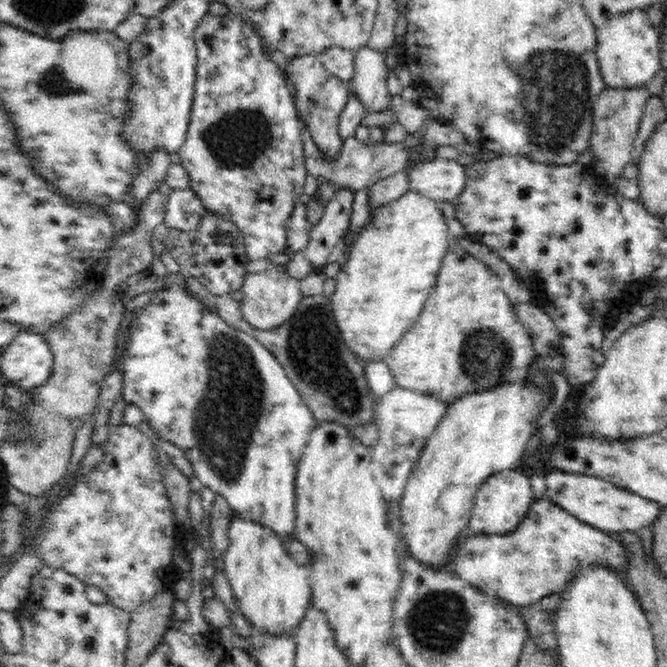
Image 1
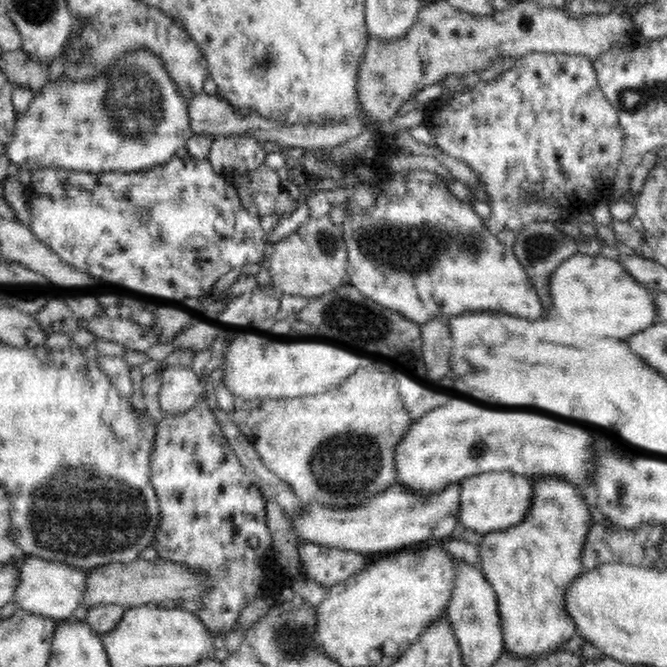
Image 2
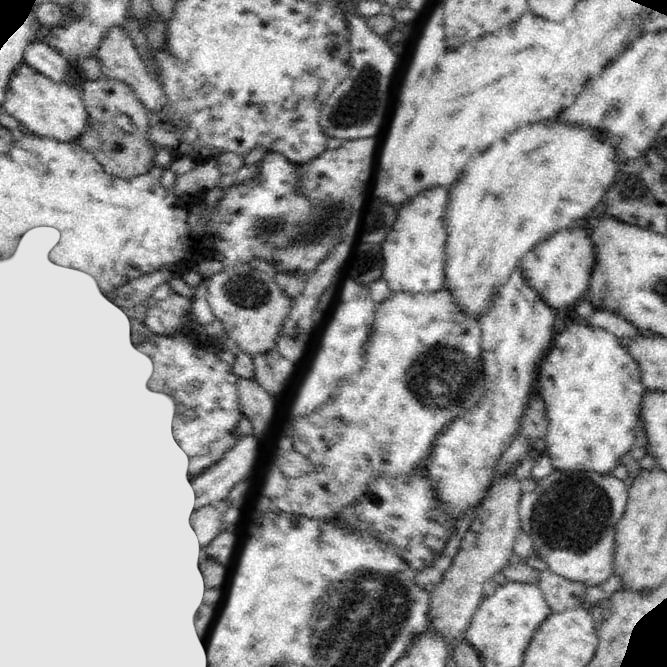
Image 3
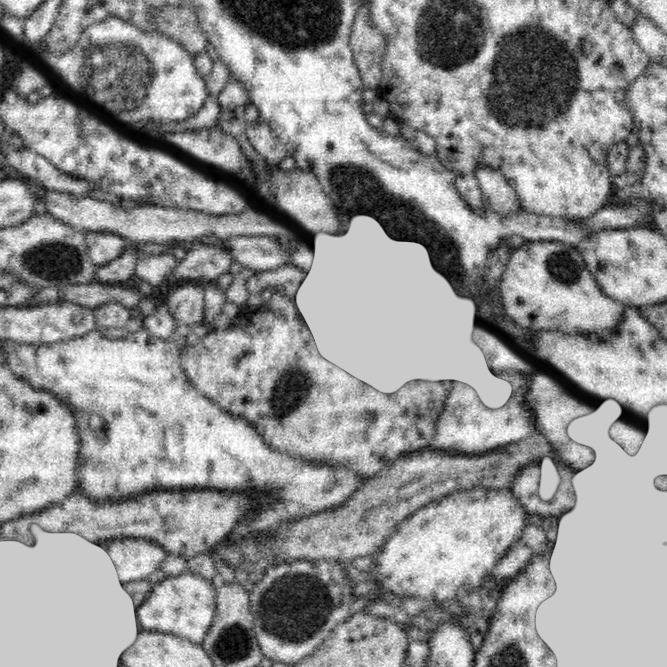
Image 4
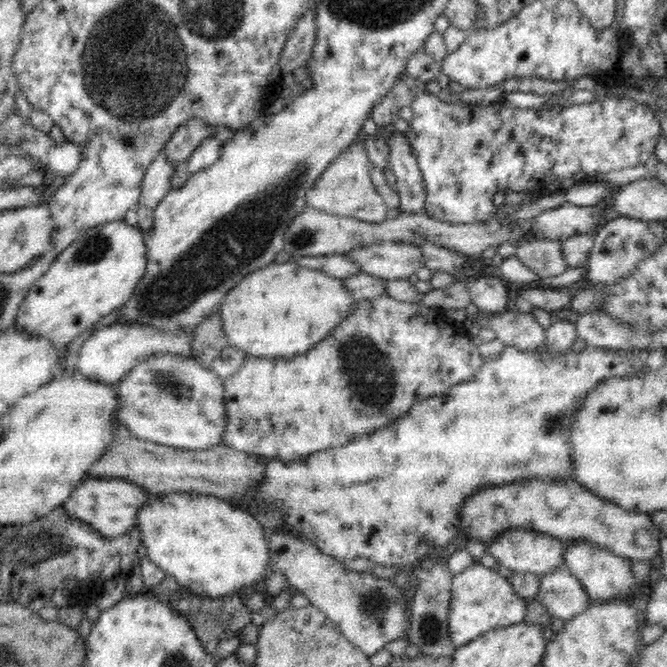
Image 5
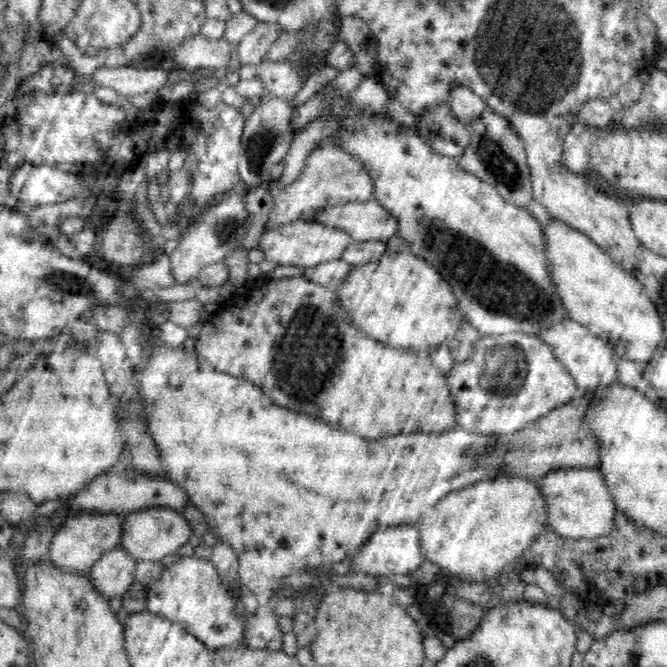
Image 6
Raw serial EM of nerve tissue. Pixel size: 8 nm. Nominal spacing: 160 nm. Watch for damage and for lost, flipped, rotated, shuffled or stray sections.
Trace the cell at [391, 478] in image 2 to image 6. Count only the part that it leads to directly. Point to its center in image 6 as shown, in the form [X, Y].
[292, 338]

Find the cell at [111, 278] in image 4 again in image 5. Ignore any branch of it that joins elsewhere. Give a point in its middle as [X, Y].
[542, 256]

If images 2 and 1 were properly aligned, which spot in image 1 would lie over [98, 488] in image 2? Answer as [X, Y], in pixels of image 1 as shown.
[517, 112]

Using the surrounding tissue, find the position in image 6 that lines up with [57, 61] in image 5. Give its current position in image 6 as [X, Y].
[609, 61]

